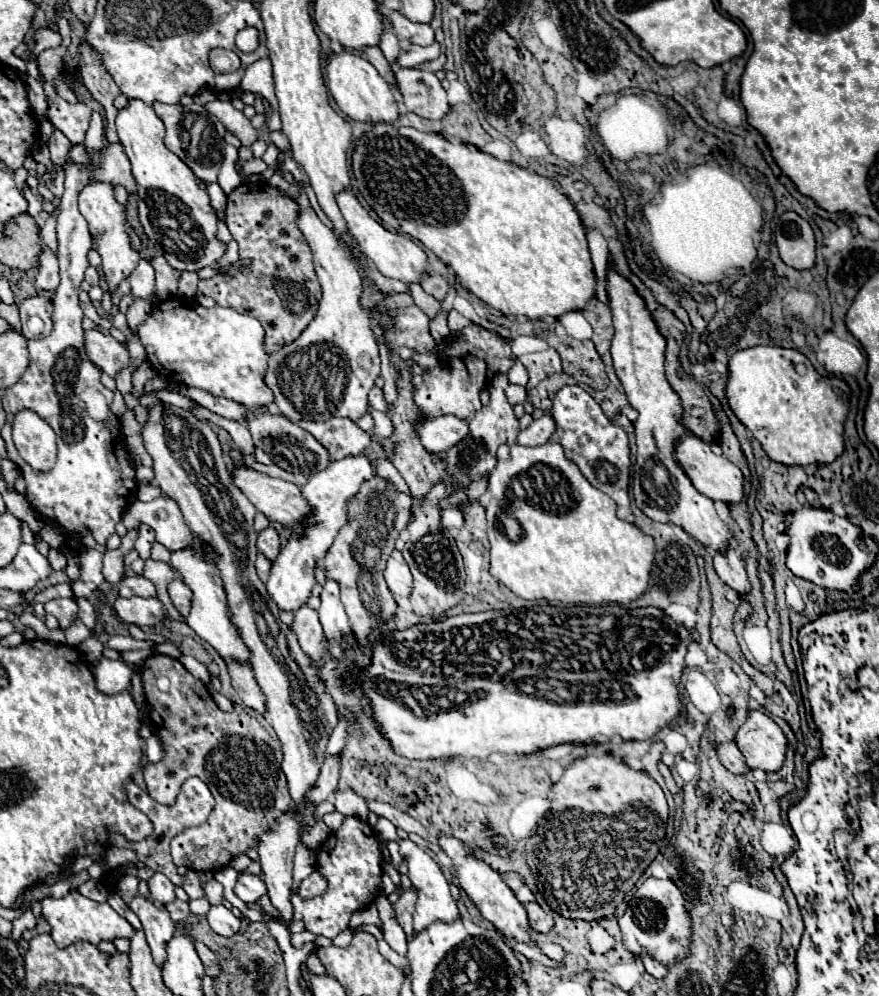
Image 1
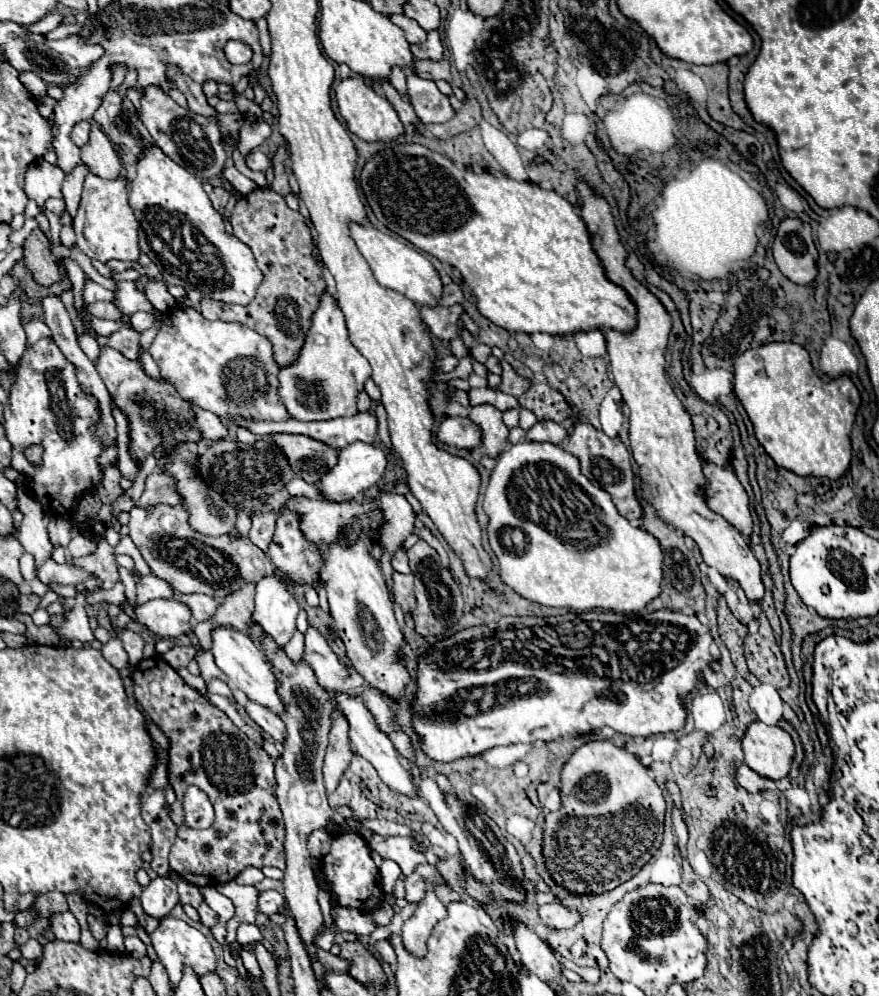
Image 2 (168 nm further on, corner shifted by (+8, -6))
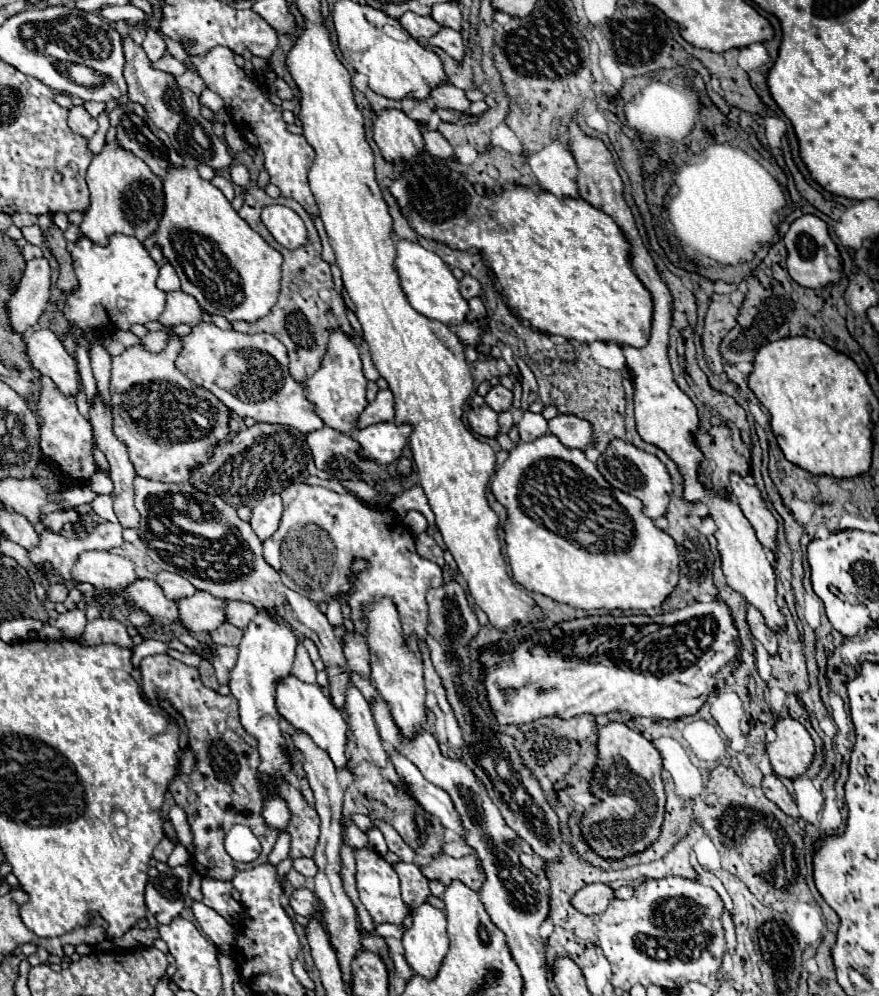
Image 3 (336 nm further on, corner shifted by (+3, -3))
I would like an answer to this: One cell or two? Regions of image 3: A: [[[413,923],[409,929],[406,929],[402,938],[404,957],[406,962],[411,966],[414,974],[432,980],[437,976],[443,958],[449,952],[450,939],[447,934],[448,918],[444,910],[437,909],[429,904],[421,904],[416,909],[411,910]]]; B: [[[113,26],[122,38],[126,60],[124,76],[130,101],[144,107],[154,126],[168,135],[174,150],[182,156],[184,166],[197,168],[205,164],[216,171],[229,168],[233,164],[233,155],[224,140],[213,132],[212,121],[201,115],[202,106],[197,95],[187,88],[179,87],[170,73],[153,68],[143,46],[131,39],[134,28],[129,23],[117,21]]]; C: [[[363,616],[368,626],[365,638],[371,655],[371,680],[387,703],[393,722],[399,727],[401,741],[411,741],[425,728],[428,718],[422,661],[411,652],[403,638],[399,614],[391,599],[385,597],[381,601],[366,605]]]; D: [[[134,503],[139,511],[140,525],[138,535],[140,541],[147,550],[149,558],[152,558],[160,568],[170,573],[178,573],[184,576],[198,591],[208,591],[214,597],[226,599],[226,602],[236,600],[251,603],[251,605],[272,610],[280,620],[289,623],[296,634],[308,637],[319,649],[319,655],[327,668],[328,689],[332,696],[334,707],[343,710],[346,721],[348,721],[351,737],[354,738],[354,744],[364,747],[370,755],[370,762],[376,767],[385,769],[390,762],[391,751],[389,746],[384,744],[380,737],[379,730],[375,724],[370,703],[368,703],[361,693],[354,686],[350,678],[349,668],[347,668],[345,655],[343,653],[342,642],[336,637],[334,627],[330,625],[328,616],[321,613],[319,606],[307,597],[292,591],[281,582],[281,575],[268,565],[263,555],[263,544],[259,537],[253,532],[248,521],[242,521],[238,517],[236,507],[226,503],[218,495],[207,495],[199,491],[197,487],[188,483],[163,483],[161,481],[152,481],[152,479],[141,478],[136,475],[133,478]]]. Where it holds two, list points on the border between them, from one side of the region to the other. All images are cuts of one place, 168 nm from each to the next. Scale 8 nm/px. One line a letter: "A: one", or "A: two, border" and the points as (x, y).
A: one
B: one
C: one
D: two, border (350, 678), (345, 683), (344, 705), (342, 709)

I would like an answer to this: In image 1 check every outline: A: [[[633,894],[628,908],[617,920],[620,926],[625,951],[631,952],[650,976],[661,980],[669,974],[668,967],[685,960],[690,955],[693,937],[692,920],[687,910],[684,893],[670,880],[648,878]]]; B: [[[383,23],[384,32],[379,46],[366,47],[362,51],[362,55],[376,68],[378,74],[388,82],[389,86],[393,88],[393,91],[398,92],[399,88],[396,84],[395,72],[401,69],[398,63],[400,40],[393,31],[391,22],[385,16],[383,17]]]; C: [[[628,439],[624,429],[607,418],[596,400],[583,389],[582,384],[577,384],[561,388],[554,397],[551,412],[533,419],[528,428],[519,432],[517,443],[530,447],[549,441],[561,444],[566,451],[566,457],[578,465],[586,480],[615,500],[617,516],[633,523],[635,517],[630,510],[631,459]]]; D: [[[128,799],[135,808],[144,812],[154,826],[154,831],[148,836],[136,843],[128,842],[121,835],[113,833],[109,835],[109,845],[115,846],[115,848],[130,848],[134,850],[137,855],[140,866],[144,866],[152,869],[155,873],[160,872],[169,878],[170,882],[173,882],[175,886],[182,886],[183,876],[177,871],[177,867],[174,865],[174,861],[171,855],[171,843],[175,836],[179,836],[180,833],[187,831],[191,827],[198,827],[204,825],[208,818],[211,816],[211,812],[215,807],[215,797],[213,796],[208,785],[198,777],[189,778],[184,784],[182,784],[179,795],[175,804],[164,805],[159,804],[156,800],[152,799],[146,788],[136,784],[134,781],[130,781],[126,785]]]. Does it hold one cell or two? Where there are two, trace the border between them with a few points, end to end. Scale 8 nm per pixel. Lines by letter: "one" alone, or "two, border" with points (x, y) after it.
A: two, border (639, 959), (643, 955), (649, 955), (667, 967)
B: two, border (379, 46), (386, 60), (394, 73)
C: two, border (551, 412), (556, 425), (551, 434), (551, 440)
D: one

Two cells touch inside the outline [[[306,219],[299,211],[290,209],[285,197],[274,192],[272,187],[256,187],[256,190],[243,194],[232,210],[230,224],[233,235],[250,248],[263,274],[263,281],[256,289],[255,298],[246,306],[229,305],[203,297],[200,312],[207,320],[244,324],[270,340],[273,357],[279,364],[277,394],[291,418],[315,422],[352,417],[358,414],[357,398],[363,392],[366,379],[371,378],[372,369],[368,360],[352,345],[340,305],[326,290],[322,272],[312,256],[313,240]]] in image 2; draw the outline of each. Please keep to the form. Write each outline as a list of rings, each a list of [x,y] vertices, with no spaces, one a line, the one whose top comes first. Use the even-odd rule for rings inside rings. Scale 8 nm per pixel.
[[[256,187],[254,191],[243,194],[230,216],[233,235],[250,248],[256,264],[263,274],[263,281],[256,289],[255,298],[246,306],[229,305],[221,301],[213,301],[210,297],[200,300],[200,312],[207,320],[221,320],[225,322],[238,322],[252,328],[270,340],[273,347],[273,357],[279,367],[295,362],[300,352],[308,329],[311,325],[311,316],[318,307],[322,293],[326,289],[326,282],[317,262],[313,259],[311,228],[308,228],[306,219],[299,211],[289,208],[285,197],[272,190],[272,187]]]
[[[325,289],[311,316],[310,329],[295,362],[279,367],[277,394],[283,402],[288,415],[301,422],[328,421],[334,418],[352,417],[358,414],[357,398],[363,392],[366,379],[371,378],[371,366],[368,360],[358,352],[350,341],[344,314],[336,298]]]

